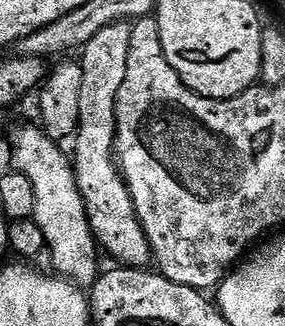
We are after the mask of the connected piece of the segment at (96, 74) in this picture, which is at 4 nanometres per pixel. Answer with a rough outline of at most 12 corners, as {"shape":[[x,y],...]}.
{"shape":[[133,24],[80,49],[75,183],[119,266],[152,254],[114,151]]}

